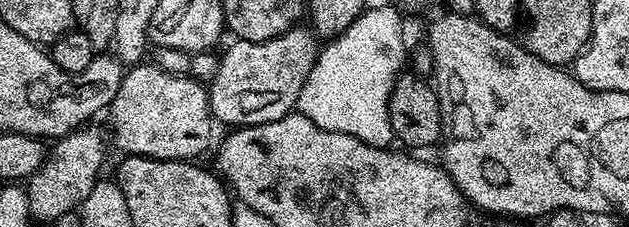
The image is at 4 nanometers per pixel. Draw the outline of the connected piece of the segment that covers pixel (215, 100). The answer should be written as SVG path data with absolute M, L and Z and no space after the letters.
M297 25L286 33L274 37L270 41L255 43L245 39L236 39L219 56L218 73L214 73L214 81L207 84L207 110L213 120L225 123L225 128L253 127L270 121L278 121L295 108L298 97L302 93L302 85L306 85L306 77L310 77L310 69L314 69L317 56L322 50L321 40L315 30L307 26Z

